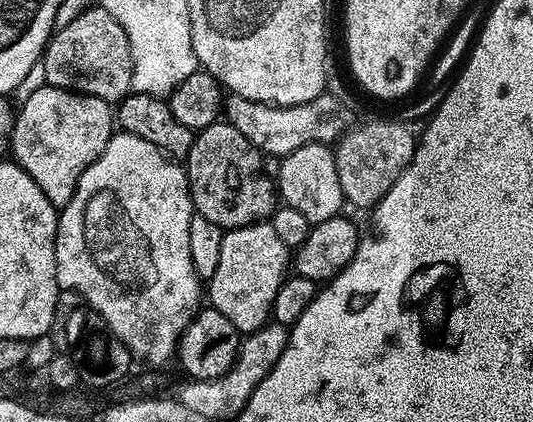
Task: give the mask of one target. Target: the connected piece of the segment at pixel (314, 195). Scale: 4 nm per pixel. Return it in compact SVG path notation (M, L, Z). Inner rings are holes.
M309 143L296 149L279 162L276 191L285 206L297 209L310 224L323 223L343 210L340 177L336 177L333 150L324 143Z

